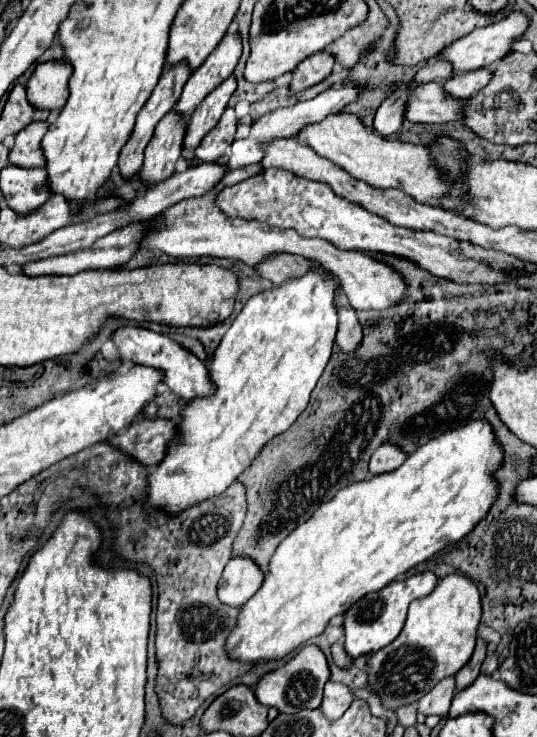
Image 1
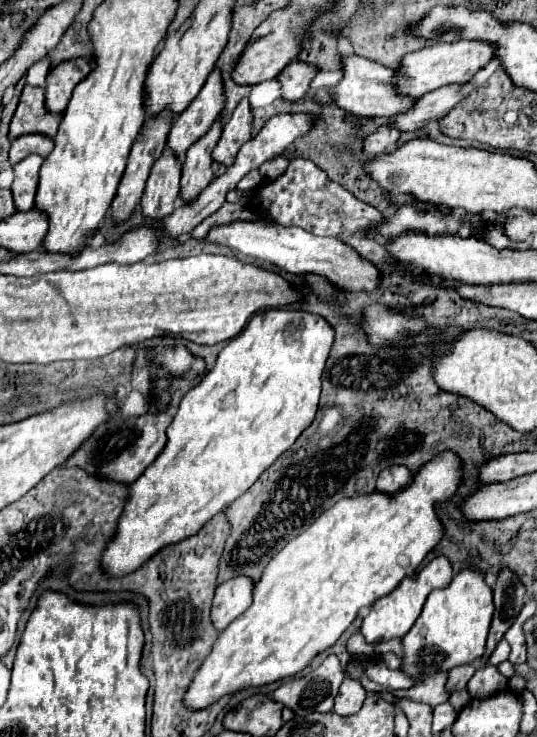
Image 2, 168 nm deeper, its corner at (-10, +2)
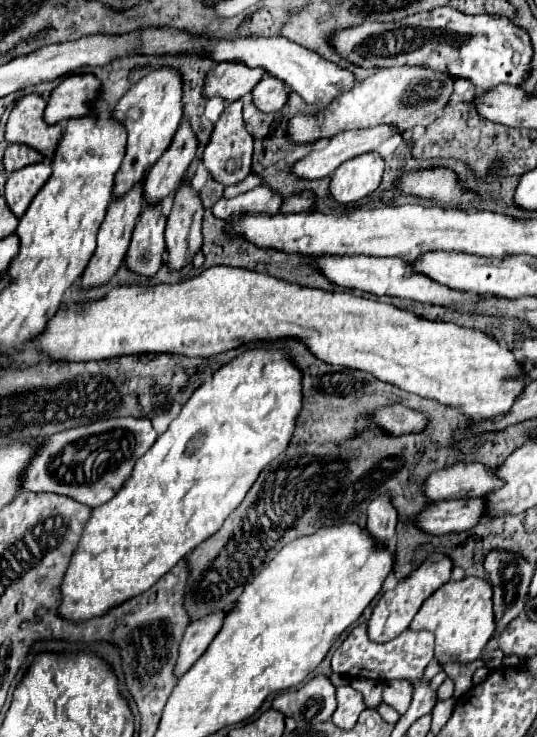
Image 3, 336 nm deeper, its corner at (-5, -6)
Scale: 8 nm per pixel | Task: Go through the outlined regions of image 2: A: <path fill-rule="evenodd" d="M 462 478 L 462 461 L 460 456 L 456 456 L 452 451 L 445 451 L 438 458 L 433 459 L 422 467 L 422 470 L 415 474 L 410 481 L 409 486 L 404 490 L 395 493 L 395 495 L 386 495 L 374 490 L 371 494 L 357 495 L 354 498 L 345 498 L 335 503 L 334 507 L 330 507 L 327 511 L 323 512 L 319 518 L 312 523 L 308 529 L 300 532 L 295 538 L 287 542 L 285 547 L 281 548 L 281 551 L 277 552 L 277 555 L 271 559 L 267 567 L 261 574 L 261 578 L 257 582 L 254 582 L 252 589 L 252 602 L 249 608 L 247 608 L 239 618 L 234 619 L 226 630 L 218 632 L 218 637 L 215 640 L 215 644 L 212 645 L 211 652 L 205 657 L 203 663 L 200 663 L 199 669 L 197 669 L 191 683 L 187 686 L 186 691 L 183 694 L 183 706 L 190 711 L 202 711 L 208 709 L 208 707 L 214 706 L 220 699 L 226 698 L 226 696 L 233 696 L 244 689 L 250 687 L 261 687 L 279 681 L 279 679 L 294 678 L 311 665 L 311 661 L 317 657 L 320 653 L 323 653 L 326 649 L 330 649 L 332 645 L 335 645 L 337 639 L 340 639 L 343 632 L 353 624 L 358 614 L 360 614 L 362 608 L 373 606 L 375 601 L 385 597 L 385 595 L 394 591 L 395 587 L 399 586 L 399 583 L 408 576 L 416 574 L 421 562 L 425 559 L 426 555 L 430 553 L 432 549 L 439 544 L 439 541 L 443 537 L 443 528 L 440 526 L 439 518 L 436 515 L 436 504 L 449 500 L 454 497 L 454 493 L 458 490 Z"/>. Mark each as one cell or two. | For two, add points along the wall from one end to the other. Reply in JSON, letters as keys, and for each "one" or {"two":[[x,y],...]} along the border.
{"A":"one"}

